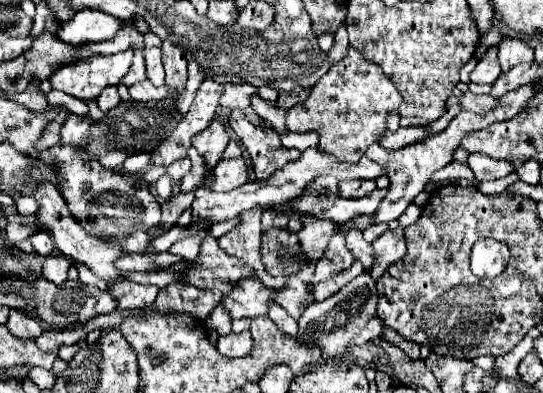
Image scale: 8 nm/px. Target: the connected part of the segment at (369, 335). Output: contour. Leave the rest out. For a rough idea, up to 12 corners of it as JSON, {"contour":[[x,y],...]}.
{"contour":[[369,273],[311,303],[297,343],[323,359],[381,337]]}

